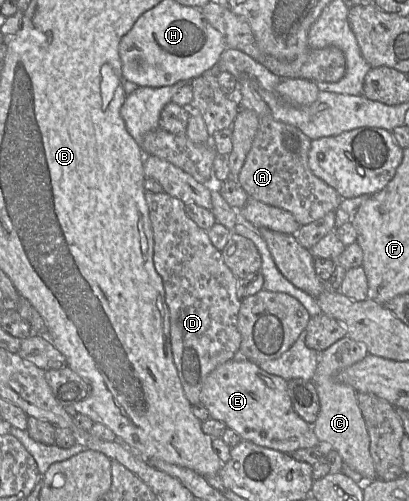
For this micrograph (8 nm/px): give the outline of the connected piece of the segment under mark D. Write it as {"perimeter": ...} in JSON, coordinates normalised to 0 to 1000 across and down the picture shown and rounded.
{"perimeter":[[[355,383],[377,475],[377,531],[394,551],[403,605],[413,621],[413,681],[450,786],[467,808],[489,804],[489,782],[511,749],[535,729],[570,717],[587,697],[582,623],[589,599],[579,593],[582,555],[550,527],[543,505],[516,483],[506,463],[452,423],[452,405],[406,383]]]}

